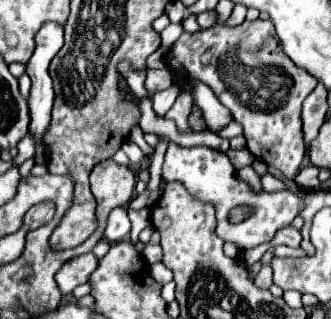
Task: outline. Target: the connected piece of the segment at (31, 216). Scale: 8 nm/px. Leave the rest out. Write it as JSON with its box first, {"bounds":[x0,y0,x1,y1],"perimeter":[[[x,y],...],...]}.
{"bounds":[22,203,54,231],"perimeter":[[[38,203],[24,215],[22,229],[30,231],[30,229],[36,229],[36,227],[42,227],[52,217],[54,217],[54,207],[50,203]]]}

